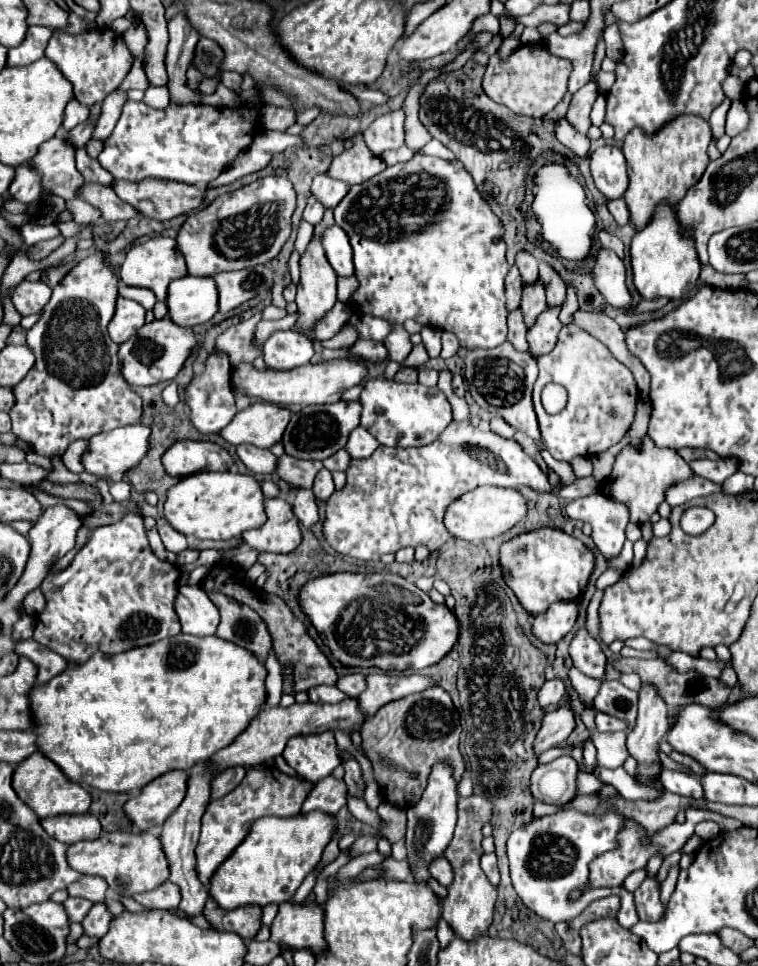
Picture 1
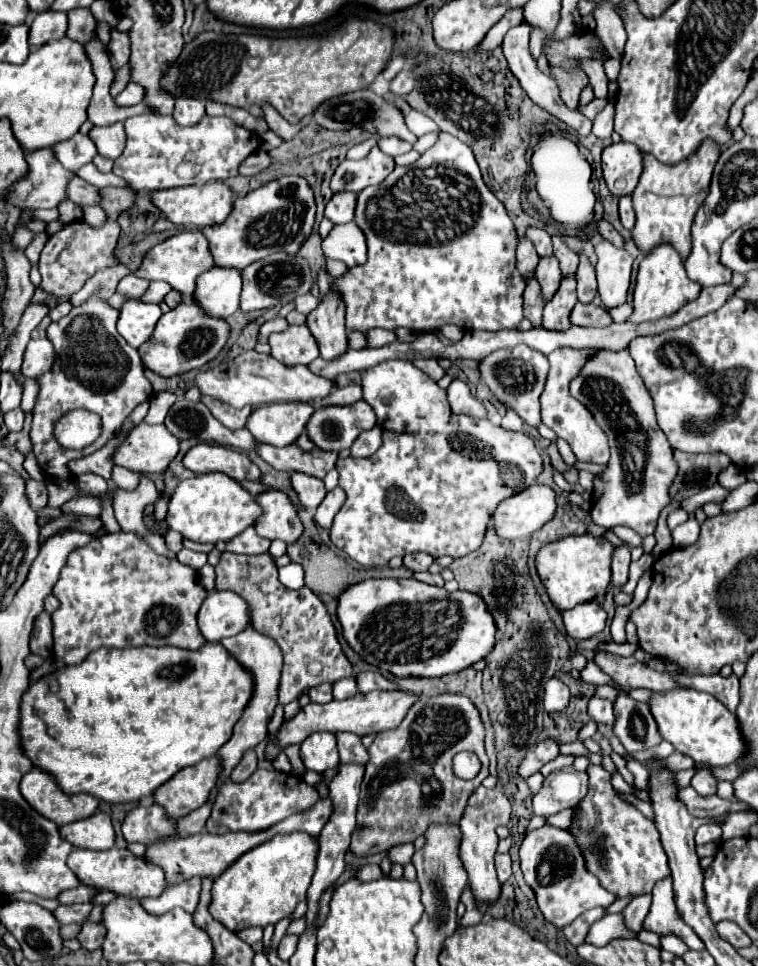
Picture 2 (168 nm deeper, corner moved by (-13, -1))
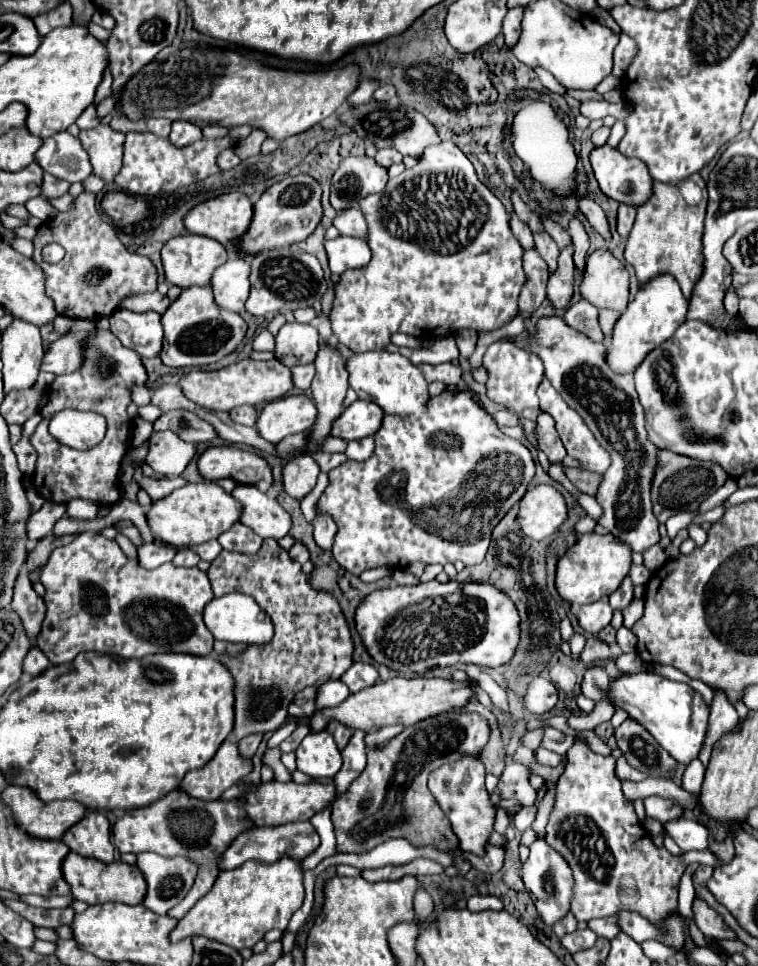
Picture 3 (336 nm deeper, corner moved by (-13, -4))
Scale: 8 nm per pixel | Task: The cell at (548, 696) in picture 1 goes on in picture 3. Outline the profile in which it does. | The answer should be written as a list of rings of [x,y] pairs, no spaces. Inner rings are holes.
[[[537,678],[529,684],[527,690],[527,698],[525,698],[525,706],[533,712],[533,714],[549,714],[559,700],[559,692],[553,686],[551,680],[547,678]]]

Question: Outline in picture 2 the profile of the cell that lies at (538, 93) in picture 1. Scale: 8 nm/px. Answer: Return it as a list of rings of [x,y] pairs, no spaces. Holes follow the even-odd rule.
[[[551,67],[555,71],[555,81],[561,91],[561,99],[569,109],[578,109],[581,91],[589,84],[588,77],[581,69],[574,70],[573,73],[565,73],[561,69]]]

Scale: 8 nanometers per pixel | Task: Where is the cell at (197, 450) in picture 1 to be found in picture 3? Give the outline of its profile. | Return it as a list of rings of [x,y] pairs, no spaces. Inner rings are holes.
[[[211,446],[199,456],[197,466],[201,476],[211,482],[235,478],[235,482],[257,486],[261,492],[267,492],[273,484],[269,464],[255,452],[237,446]]]

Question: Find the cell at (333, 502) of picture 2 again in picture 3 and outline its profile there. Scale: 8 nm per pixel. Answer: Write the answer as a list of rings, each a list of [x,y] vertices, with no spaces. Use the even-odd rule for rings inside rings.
[[[319,512],[319,514],[315,514],[311,526],[313,526],[313,530],[315,530],[313,536],[315,536],[317,546],[323,548],[323,550],[329,550],[329,548],[333,546],[333,538],[335,538],[335,534],[337,534],[337,524],[335,524],[335,520],[333,520],[331,516]]]

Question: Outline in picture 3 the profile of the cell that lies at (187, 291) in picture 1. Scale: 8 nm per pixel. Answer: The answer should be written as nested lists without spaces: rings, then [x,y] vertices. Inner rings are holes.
[[[229,258],[211,278],[215,302],[231,312],[243,312],[249,298],[249,262],[245,258]]]

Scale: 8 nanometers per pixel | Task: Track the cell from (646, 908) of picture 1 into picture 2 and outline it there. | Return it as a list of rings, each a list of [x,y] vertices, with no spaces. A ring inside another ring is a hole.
[[[651,895],[635,897],[635,899],[623,909],[625,927],[631,929],[631,931],[641,931],[641,925],[643,925],[643,919],[645,919],[647,911],[649,911],[649,905],[651,905]]]

